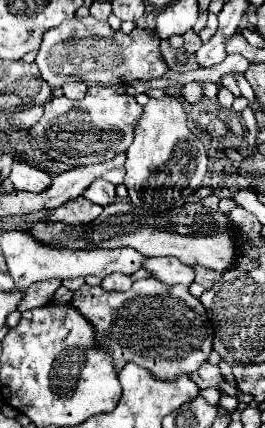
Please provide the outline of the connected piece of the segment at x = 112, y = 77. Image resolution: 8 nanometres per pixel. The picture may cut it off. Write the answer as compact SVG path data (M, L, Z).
M93 16L73 18L45 32L35 62L41 70L41 78L51 88L59 88L69 80L81 80L87 86L127 86L135 80L161 78L167 72L167 64L159 54L159 40L153 24L137 22L131 34L123 34L121 30L113 30L107 20L97 20Z

